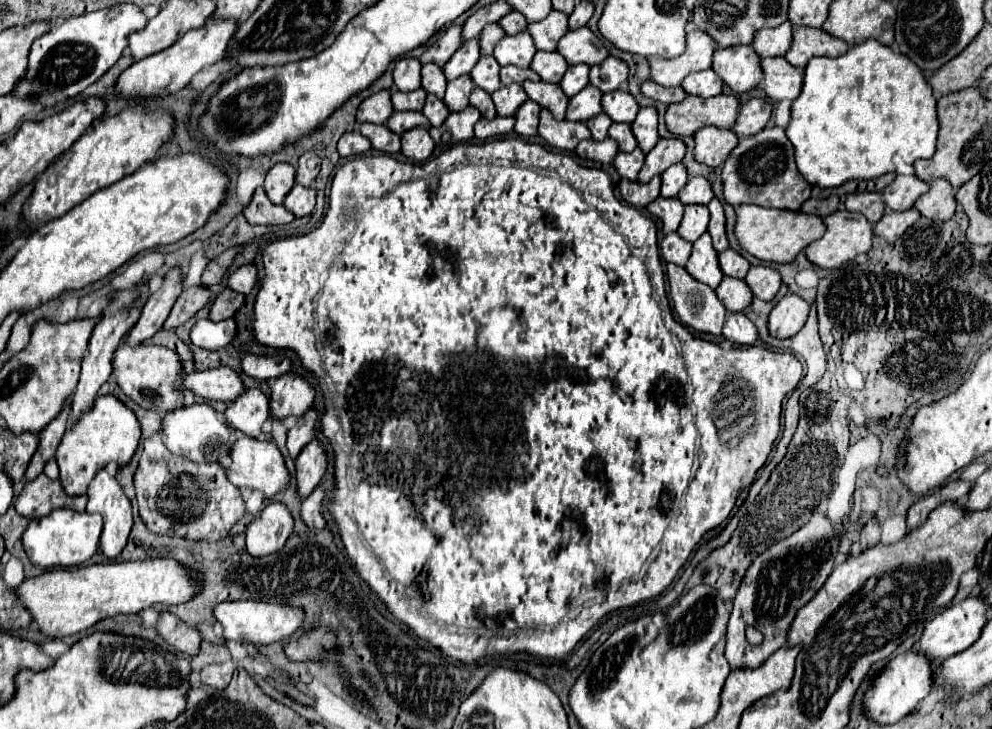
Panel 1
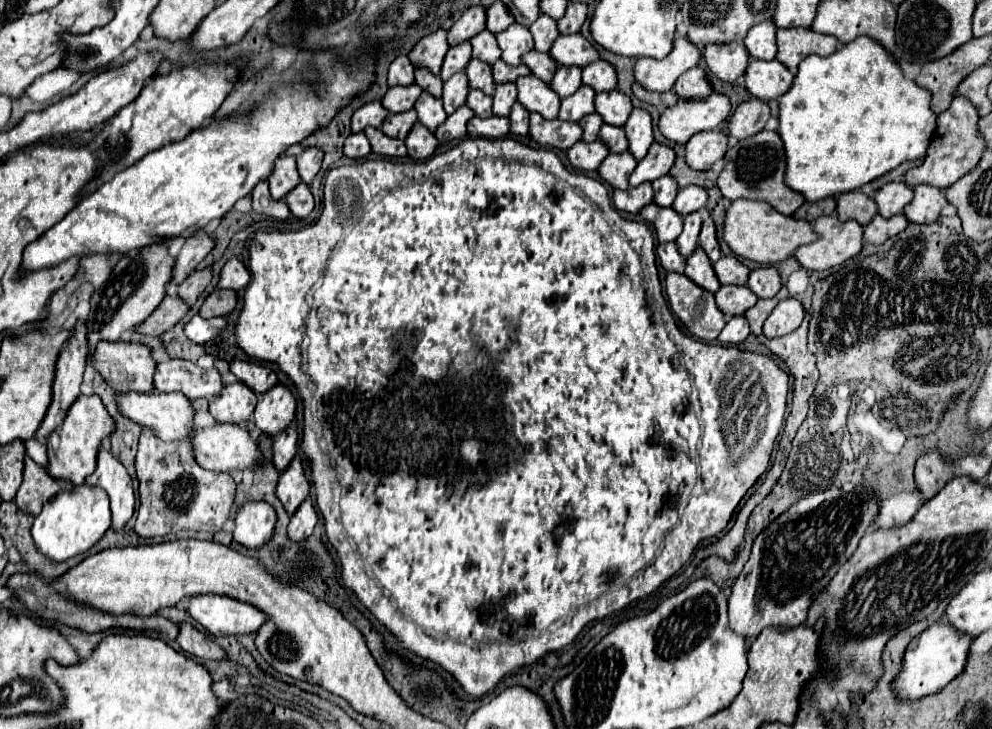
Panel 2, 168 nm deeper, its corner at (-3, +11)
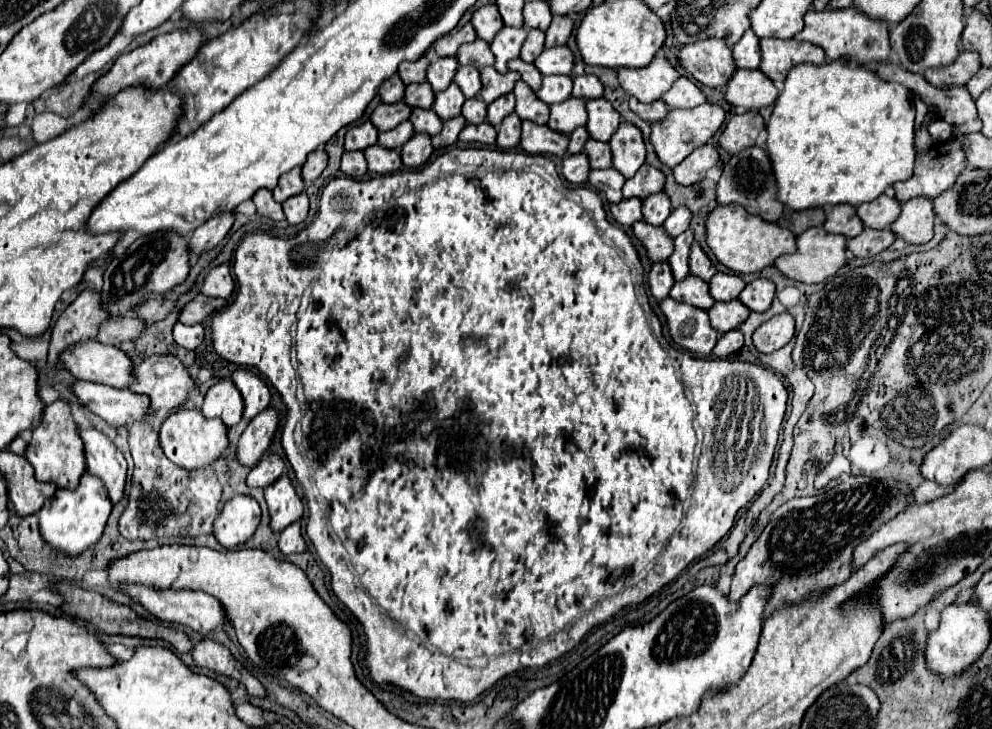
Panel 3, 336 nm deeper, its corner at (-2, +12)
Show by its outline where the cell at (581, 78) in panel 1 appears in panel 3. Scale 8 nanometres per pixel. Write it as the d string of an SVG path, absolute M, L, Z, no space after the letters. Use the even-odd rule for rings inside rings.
M543 76L541 88L535 92L537 98L545 104L559 104L565 102L571 94L573 82L569 76Z

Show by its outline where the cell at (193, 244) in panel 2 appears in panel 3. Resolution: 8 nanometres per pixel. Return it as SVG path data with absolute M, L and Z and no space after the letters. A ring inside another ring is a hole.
M233 212L209 218L203 226L199 226L191 234L191 240L189 240L191 252L199 256L201 252L207 252L207 250L215 248L225 238L225 234L231 230L233 222L235 222L235 214Z

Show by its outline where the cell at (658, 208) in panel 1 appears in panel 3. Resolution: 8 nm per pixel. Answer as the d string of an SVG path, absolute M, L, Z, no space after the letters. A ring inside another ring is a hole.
M637 222L633 226L633 236L647 250L647 258L651 264L663 262L673 252L673 238L667 236L663 226L645 226L645 222Z

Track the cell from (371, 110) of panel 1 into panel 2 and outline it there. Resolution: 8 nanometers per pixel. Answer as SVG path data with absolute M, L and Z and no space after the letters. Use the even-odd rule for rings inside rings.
M368 101L360 109L354 111L352 115L352 133L364 131L364 127L380 127L382 121L386 119L386 107L380 101Z

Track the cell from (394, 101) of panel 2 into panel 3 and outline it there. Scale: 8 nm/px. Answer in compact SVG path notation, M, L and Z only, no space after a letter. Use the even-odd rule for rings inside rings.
M403 102L393 104L393 106L379 104L371 114L371 122L379 132L387 132L387 130L393 130L399 122L405 122L409 118L409 114L411 114L411 110Z

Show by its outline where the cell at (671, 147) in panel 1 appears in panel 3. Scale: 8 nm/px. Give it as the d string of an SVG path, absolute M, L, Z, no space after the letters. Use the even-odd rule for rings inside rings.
M643 164L637 170L637 174L629 182L625 182L625 186L623 186L623 198L645 200L651 194L661 192L663 184L665 184L665 176L661 174L661 170L649 166L649 164Z

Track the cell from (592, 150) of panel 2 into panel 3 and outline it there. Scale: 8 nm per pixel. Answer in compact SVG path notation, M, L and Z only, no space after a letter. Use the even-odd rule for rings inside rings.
M573 154L563 158L563 176L567 182L583 186L589 176L589 162L585 162L585 154Z

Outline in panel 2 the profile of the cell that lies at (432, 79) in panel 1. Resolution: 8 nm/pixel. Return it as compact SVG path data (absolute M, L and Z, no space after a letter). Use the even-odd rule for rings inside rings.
M418 67L416 69L416 83L424 91L430 91L434 97L442 95L442 79L438 75L434 75L432 71L428 71L426 67Z

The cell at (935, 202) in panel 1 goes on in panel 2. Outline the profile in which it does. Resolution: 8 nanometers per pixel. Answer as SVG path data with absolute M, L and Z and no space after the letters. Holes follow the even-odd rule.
M922 183L914 187L914 199L904 207L902 213L914 223L934 223L946 205L948 201L942 189Z

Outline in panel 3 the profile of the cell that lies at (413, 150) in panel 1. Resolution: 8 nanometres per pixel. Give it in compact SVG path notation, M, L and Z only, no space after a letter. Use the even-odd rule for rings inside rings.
M413 134L413 138L401 146L401 162L405 168L419 168L429 160L431 152L431 138L427 134Z

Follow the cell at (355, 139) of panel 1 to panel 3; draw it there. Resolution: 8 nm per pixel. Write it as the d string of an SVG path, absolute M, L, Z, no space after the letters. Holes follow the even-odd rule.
M351 152L351 154L343 154L343 160L341 160L341 172L349 178L361 178L365 172L367 172L367 166L365 166L365 156L363 154L357 154L357 152Z

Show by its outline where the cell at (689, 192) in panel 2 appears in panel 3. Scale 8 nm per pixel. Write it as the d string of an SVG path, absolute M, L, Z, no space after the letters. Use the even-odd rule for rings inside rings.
M673 210L671 216L665 220L663 228L665 228L667 236L677 238L681 232L685 232L689 228L689 220L691 220L689 210Z

